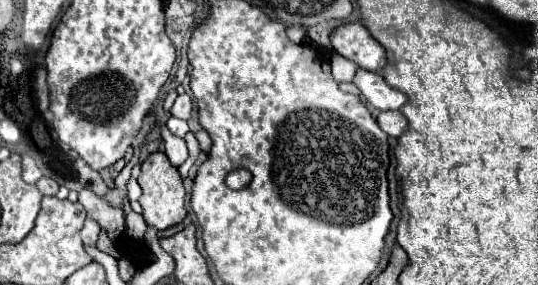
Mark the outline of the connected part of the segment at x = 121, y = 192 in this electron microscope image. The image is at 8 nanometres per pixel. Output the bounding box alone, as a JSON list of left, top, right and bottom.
[106,165,132,208]

